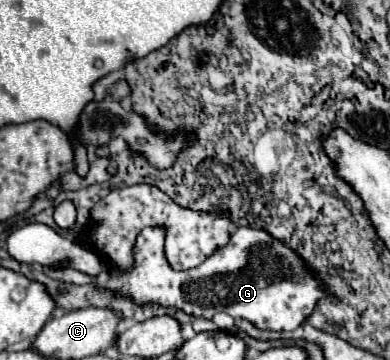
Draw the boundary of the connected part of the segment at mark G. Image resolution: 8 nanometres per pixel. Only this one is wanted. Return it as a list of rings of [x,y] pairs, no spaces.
[[[163,226],[141,230],[133,246],[133,268],[125,270],[117,264],[105,264],[95,286],[109,290],[115,296],[131,298],[137,306],[173,306],[193,318],[205,320],[213,320],[215,314],[227,312],[233,318],[249,320],[259,330],[277,332],[295,330],[307,322],[319,300],[331,296],[323,280],[307,268],[305,260],[263,228],[239,226],[221,252],[215,252],[203,264],[181,272],[173,270],[167,262],[163,248],[165,234]]]

